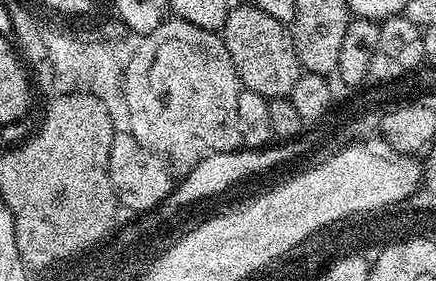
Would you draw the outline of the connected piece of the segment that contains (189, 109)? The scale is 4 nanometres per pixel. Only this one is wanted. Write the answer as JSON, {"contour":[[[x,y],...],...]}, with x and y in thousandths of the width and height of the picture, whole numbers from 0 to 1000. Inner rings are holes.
{"contour":[[[394,60],[323,146],[330,149],[310,164],[303,203],[291,206],[280,246],[280,342],[294,384],[291,470],[303,473],[326,523],[374,559],[413,623],[454,594],[454,580],[482,552],[553,527],[546,338],[555,306],[511,128],[484,103],[445,96],[445,82],[427,82],[413,60]]]}

